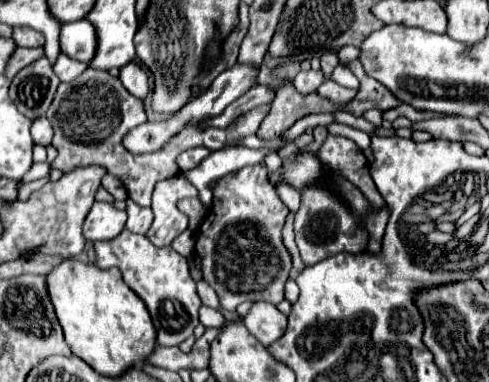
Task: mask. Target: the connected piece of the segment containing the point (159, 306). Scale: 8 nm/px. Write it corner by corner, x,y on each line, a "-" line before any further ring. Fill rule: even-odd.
123,231
113,241
95,243
95,251
97,265
101,269
121,269
125,283
143,299
151,313
159,345
181,345
193,335
193,329
199,325
201,299
183,255
171,247
155,247
145,235
131,235
129,231

